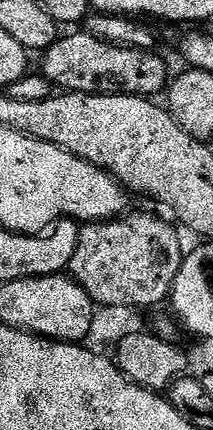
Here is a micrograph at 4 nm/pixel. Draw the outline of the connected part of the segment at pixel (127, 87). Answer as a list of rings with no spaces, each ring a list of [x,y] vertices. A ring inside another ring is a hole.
[[[81,33],[81,35],[68,35],[57,38],[54,45],[50,45],[42,52],[44,69],[42,75],[53,88],[64,93],[74,95],[138,95],[141,97],[156,97],[165,90],[170,82],[168,67],[164,59],[156,55],[155,50],[139,51],[137,47],[119,47],[113,43],[103,43],[98,37]]]

